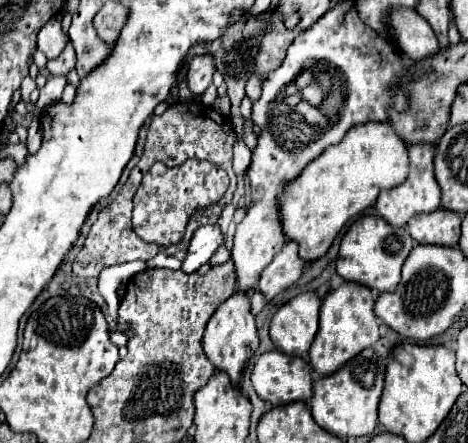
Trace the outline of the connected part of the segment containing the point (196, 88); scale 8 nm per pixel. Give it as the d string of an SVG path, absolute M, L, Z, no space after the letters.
M203 54L193 58L187 70L187 84L193 94L203 94L211 86L211 78L215 72L215 58L211 54Z

